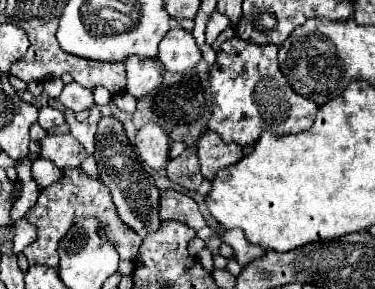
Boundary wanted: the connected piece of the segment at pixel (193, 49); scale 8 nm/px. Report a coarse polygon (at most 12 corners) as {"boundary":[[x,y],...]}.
{"boundary":[[174,26],[160,42],[168,72],[198,66],[202,50],[188,30]]}

